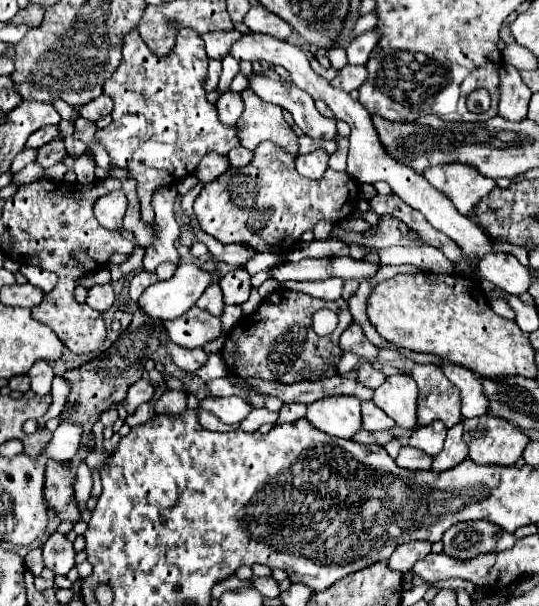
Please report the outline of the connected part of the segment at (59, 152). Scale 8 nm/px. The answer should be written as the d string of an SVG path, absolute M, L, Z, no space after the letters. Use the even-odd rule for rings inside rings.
M54 137L52 141L48 141L46 145L42 145L38 149L38 157L36 157L36 163L40 167L52 167L54 163L62 161L66 157L66 149L64 149L64 141L62 137Z

